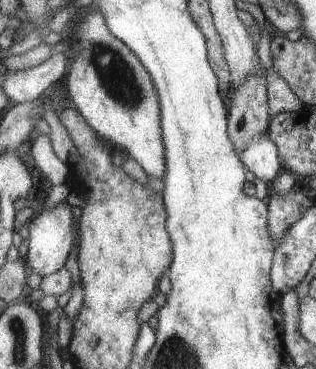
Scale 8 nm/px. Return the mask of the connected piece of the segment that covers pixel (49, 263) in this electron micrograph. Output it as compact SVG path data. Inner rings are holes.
M67 201L46 209L35 218L30 226L29 254L26 260L29 271L34 270L42 279L58 273L65 268L71 249L75 245L75 233L73 233L73 213L67 207Z

